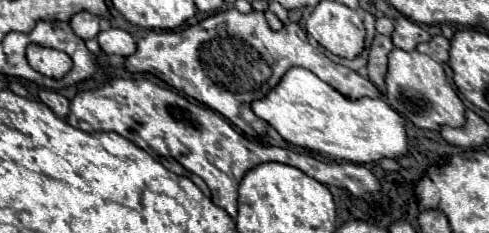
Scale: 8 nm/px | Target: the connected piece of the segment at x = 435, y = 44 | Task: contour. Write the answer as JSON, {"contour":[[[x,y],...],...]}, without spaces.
{"contour":[[[434,36],[430,42],[418,44],[416,48],[422,54],[428,54],[430,58],[438,60],[438,62],[448,62],[448,50],[450,50],[450,42],[444,36]]]}

